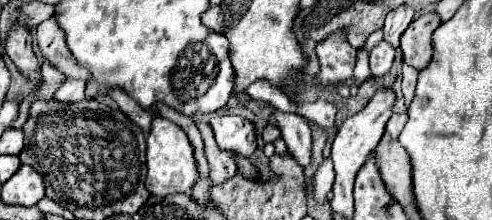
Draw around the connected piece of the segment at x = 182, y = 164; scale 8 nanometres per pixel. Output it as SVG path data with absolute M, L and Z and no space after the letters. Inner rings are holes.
M156 116L146 142L148 142L148 148L146 148L146 166L148 166L146 188L148 192L156 196L168 196L168 194L180 194L180 192L190 194L200 174L198 174L198 164L194 158L194 148L188 136L184 134L184 130L176 126L174 122L164 120L162 116Z

